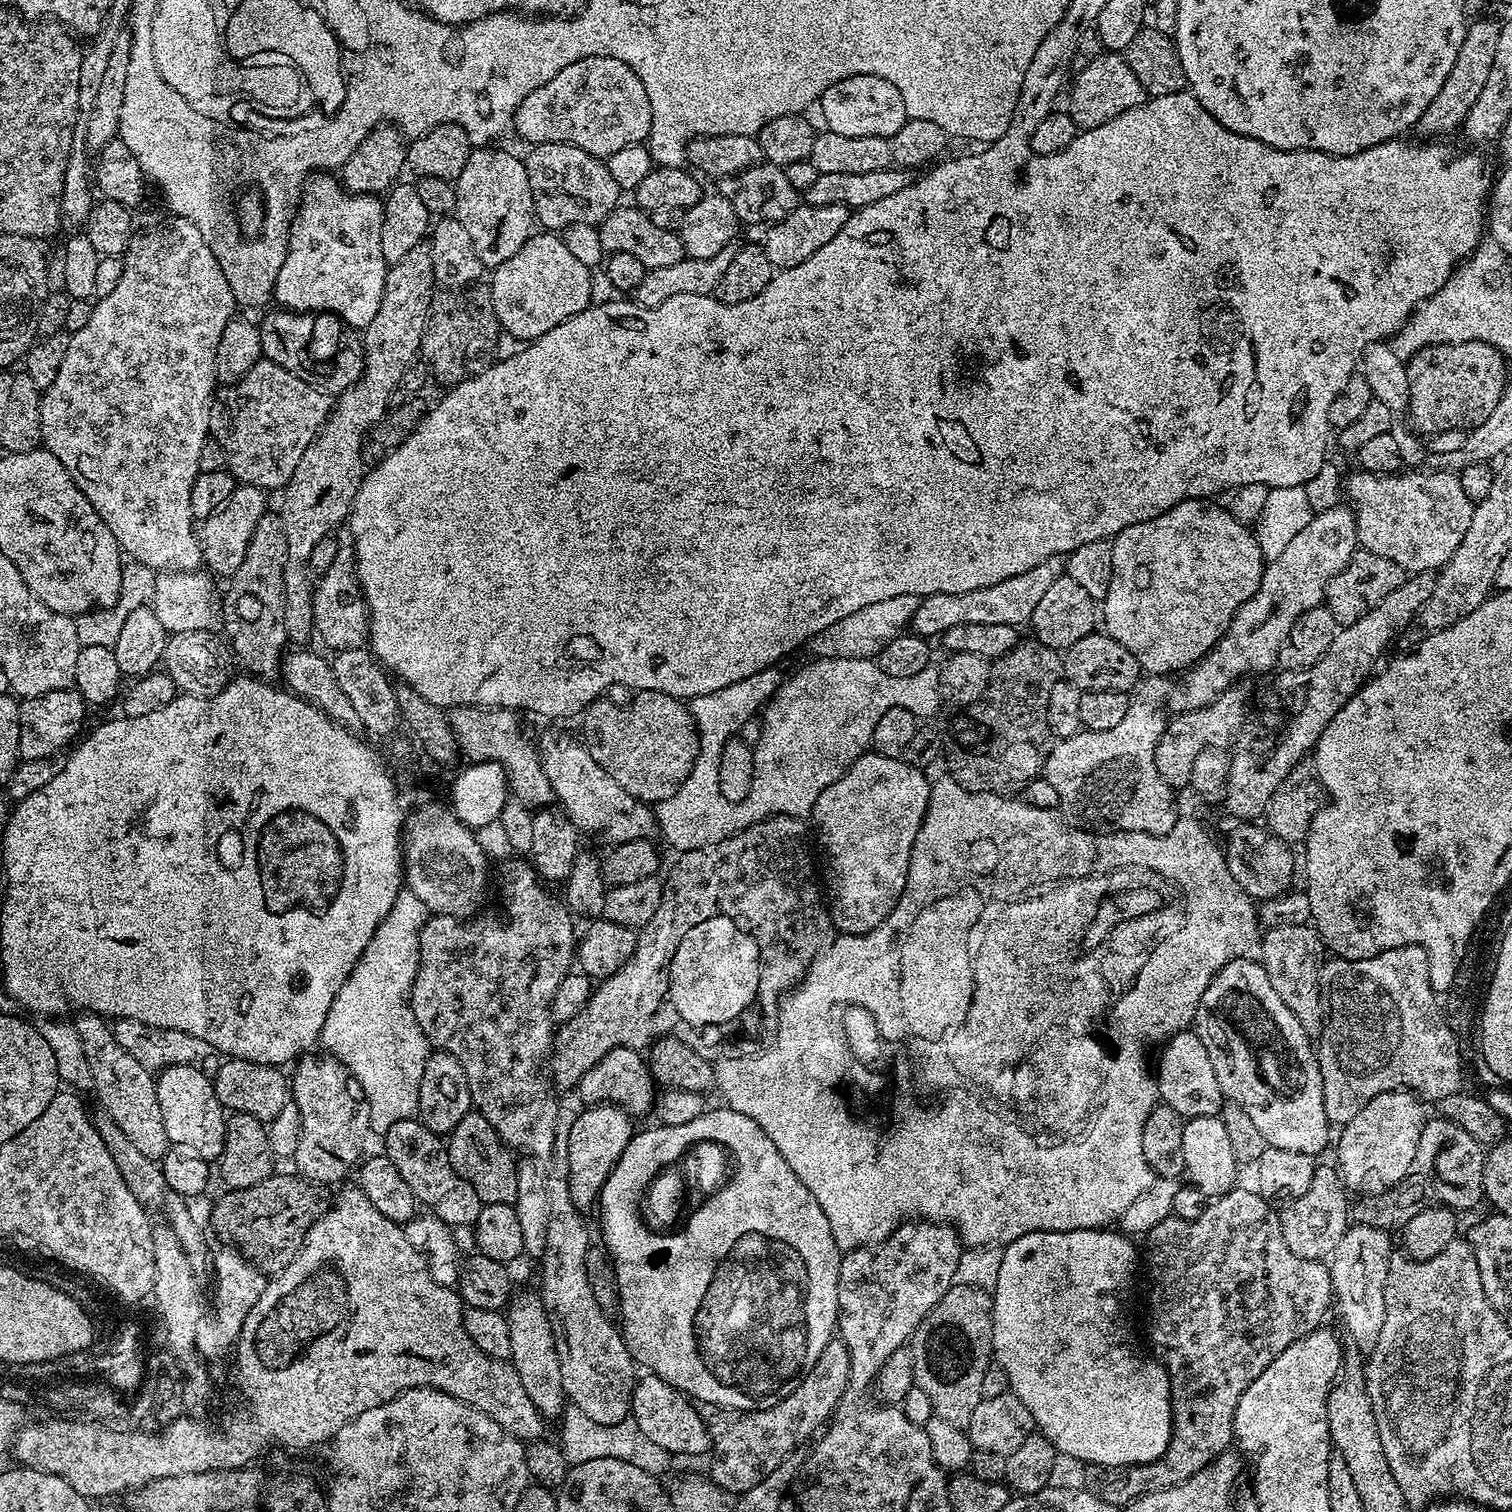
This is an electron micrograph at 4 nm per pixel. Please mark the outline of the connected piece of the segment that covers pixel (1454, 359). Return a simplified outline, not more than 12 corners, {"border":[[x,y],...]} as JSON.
{"border":[[1485,341],[1406,361],[1407,418],[1427,434],[1482,426],[1509,379]]}

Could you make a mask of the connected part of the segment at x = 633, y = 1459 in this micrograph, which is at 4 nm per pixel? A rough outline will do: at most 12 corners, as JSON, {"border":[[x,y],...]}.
{"border":[[569,1403],[560,1449],[569,1465],[629,1462],[661,1477],[672,1457],[631,1416],[600,1424]]}

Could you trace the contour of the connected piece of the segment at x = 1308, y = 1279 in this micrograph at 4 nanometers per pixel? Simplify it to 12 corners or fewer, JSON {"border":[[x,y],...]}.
{"border":[[1251,1187],[1143,1237],[1172,1437],[1084,1488],[1127,1506],[1234,1440],[1238,1398],[1325,1323]]}

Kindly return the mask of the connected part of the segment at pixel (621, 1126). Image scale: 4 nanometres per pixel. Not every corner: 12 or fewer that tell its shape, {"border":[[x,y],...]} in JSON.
{"border":[[598,1104],[568,1128],[575,1206],[595,1209],[634,1135],[633,1117]]}

